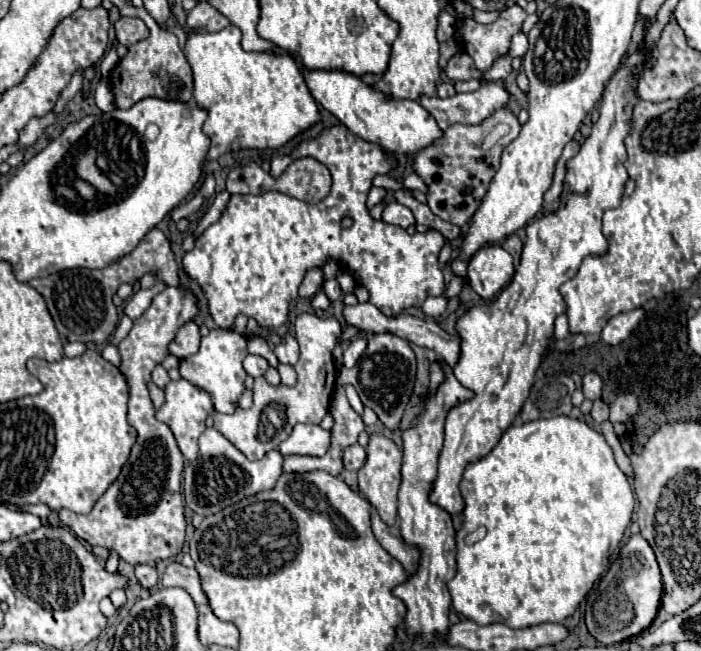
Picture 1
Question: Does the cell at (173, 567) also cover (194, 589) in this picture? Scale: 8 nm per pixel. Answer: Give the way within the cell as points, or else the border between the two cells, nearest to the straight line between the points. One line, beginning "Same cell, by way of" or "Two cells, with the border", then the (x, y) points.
Same cell, by way of (181, 580)

